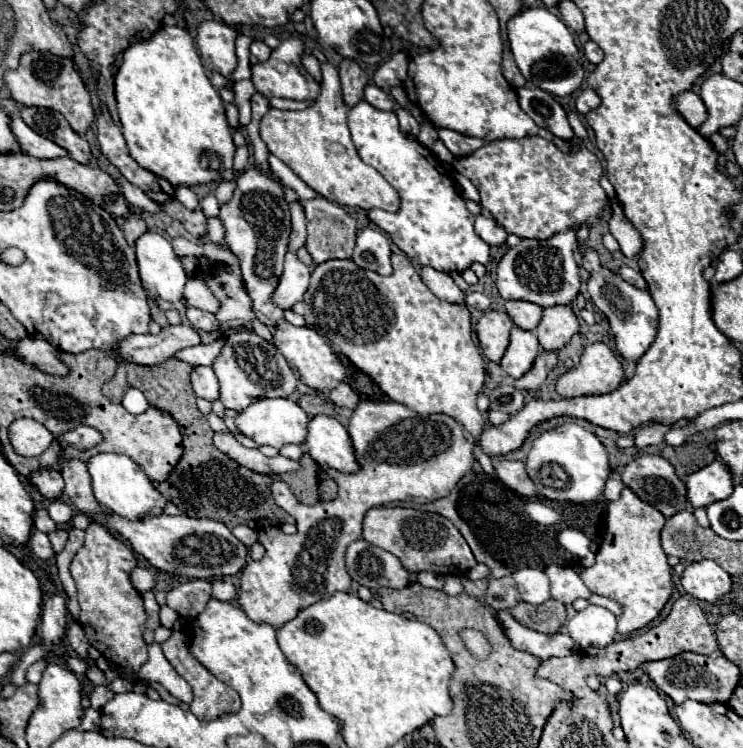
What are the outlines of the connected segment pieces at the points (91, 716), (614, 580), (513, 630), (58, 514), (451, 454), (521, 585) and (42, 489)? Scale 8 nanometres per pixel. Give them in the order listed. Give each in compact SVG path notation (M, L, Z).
M86 708L78 730L98 730L98 728L100 728L100 712L96 712L94 708Z
M624 488L622 496L616 502L608 504L608 524L606 524L606 534L604 540L596 552L596 562L594 566L586 568L582 572L584 584L590 588L592 594L600 594L606 598L612 598L614 602L620 604L622 614L618 616L618 634L630 634L638 628L644 628L648 622L652 622L664 604L668 602L672 594L672 568L666 562L666 554L660 546L660 530L664 526L666 518L652 508L650 504L642 502L630 488Z
M504 610L504 614L498 612L496 620L500 620L500 626L504 628L504 634L508 636L510 644L516 650L524 650L536 658L552 658L552 656L568 656L574 652L574 642L568 634L556 632L556 634L540 634L534 632L522 624L518 624L510 612Z
M52 502L50 504L50 508L48 508L48 512L50 512L50 518L56 522L56 524L66 524L66 522L70 522L70 518L72 518L72 514L70 514L70 510L68 512L62 512L62 506L66 506L66 504L58 504L58 502Z
M360 402L354 410L348 434L352 440L352 448L356 452L356 462L360 464L360 470L354 474L342 474L334 468L320 468L318 476L326 480L334 480L338 484L338 496L330 502L316 502L312 506L300 504L290 488L282 480L272 482L272 494L280 508L284 508L294 520L298 532L288 536L282 530L260 530L258 542L266 548L266 554L258 562L250 562L242 568L240 576L240 592L238 592L238 604L244 608L244 612L254 622L268 622L274 628L280 628L288 620L292 620L300 610L308 608L312 602L324 600L336 590L348 592L352 578L348 576L344 554L348 544L362 538L362 518L364 514L382 504L390 502L414 502L414 504L428 504L432 500L448 496L448 492L456 486L456 482L472 470L472 450L474 444L466 440L464 428L444 414L416 414L414 410L406 408L398 402Z
M522 568L512 574L520 598L528 604L542 604L550 598L550 582L548 576L538 568Z
M38 468L32 476L28 476L28 480L48 500L60 500L64 496L64 480L54 468Z

